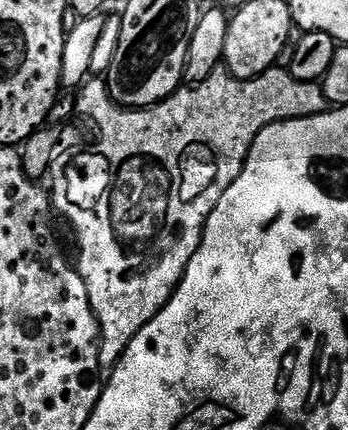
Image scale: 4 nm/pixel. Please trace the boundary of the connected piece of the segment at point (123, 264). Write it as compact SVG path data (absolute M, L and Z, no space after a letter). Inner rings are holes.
M218 69L212 71L201 83L182 86L174 95L168 95L163 102L157 103L154 107L130 109L119 106L118 103L110 99L106 80L101 77L86 79L81 84L76 95L77 111L81 114L83 122L90 123L97 130L97 140L94 141L93 148L86 153L85 163L79 164L77 171L71 172L66 179L59 180L54 187L51 187L51 203L55 208L56 214L58 211L59 214L65 215L66 221L73 226L73 231L77 234L77 247L81 250L81 256L77 260L75 259L75 266L81 272L83 281L87 285L87 297L91 301L93 316L97 318L97 326L99 328L99 350L97 356L99 357L99 365L102 372L109 373L112 372L118 361L121 360L121 355L127 349L127 345L131 345L135 333L139 333L139 329L143 329L143 325L150 323L165 308L166 301L173 296L173 291L183 277L191 257L199 249L201 231L205 228L205 222L211 213L211 209L215 209L219 197L223 197L223 193L232 185L235 177L239 177L255 137L259 137L259 133L263 129L267 129L272 123L282 123L288 119L306 119L312 115L322 115L327 110L327 104L325 102L325 89L320 82L308 83L307 81L299 81L288 69L265 71L254 79L236 79L228 71Z

